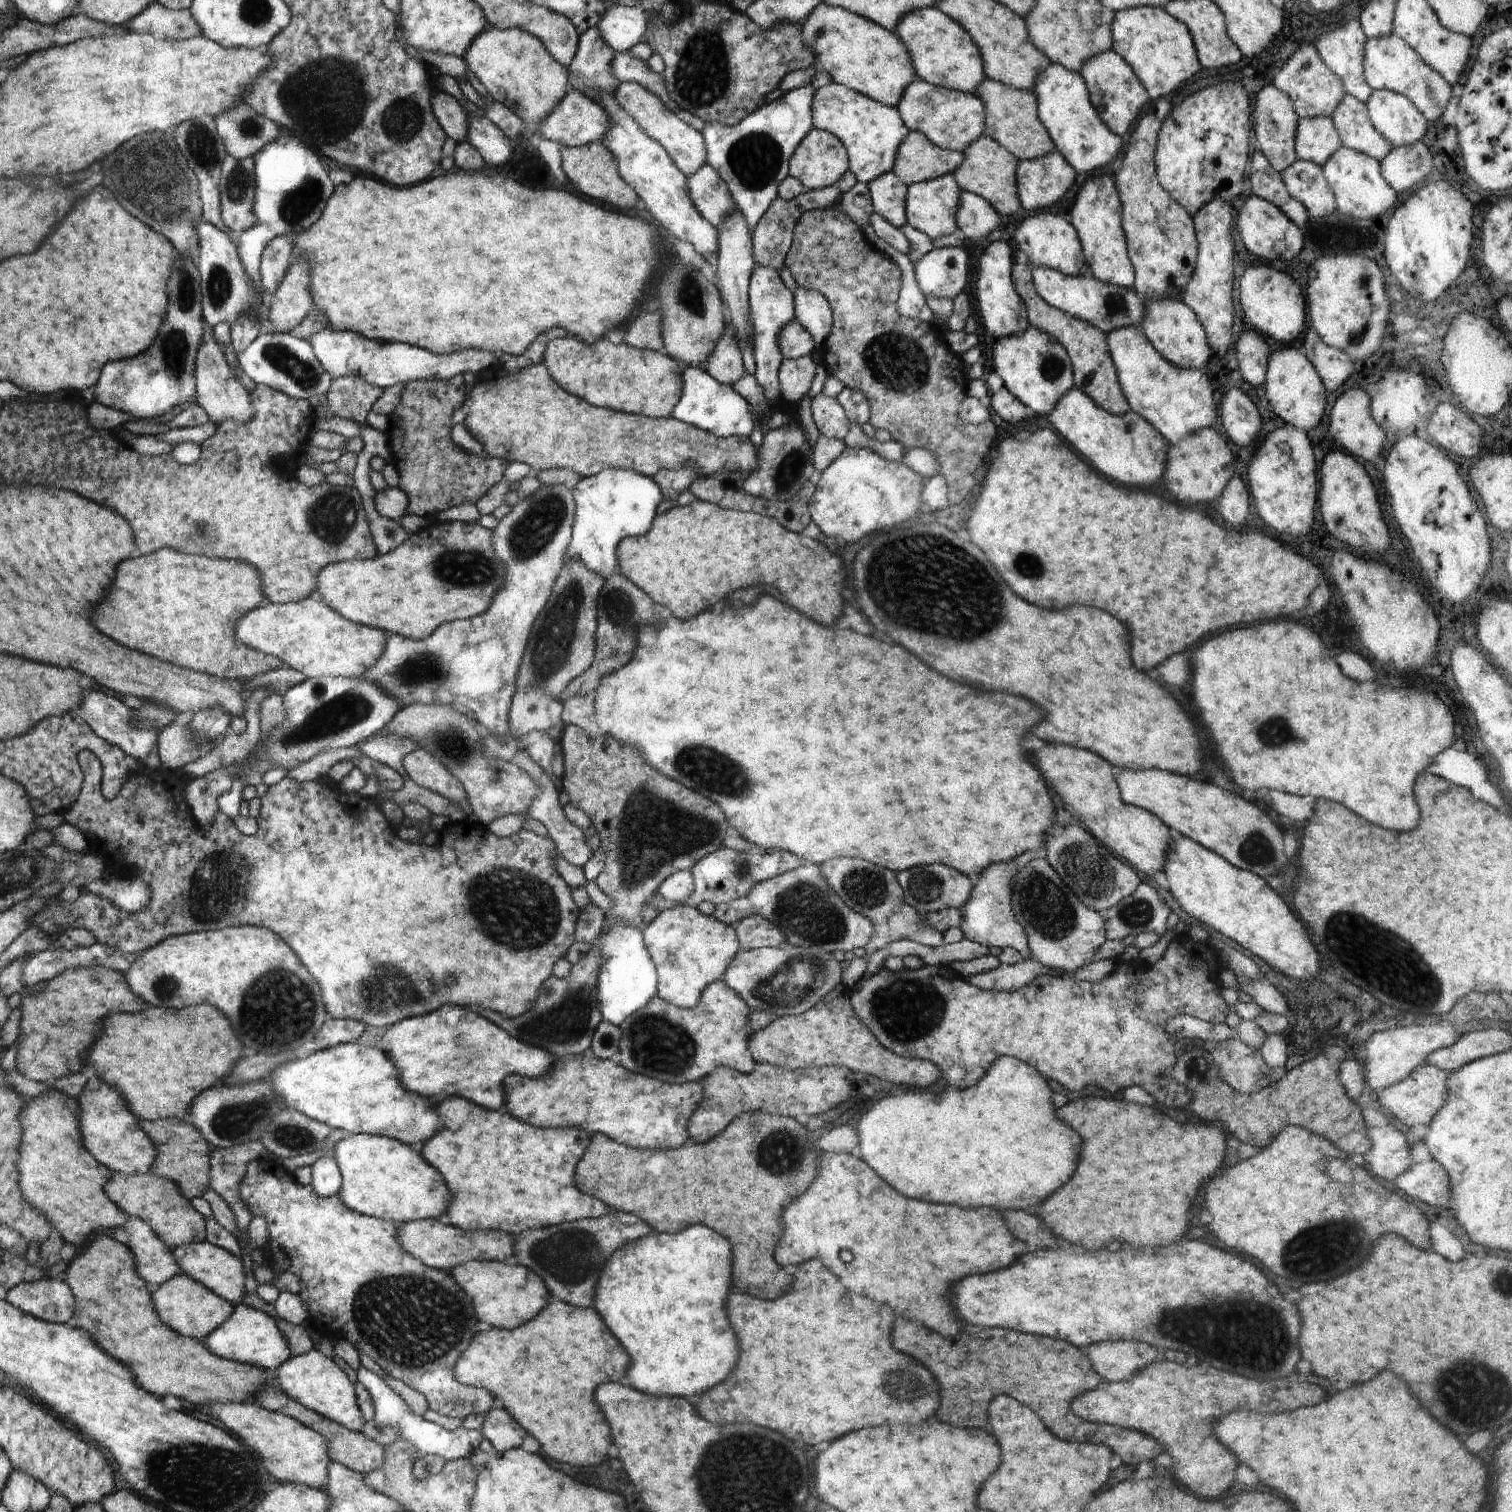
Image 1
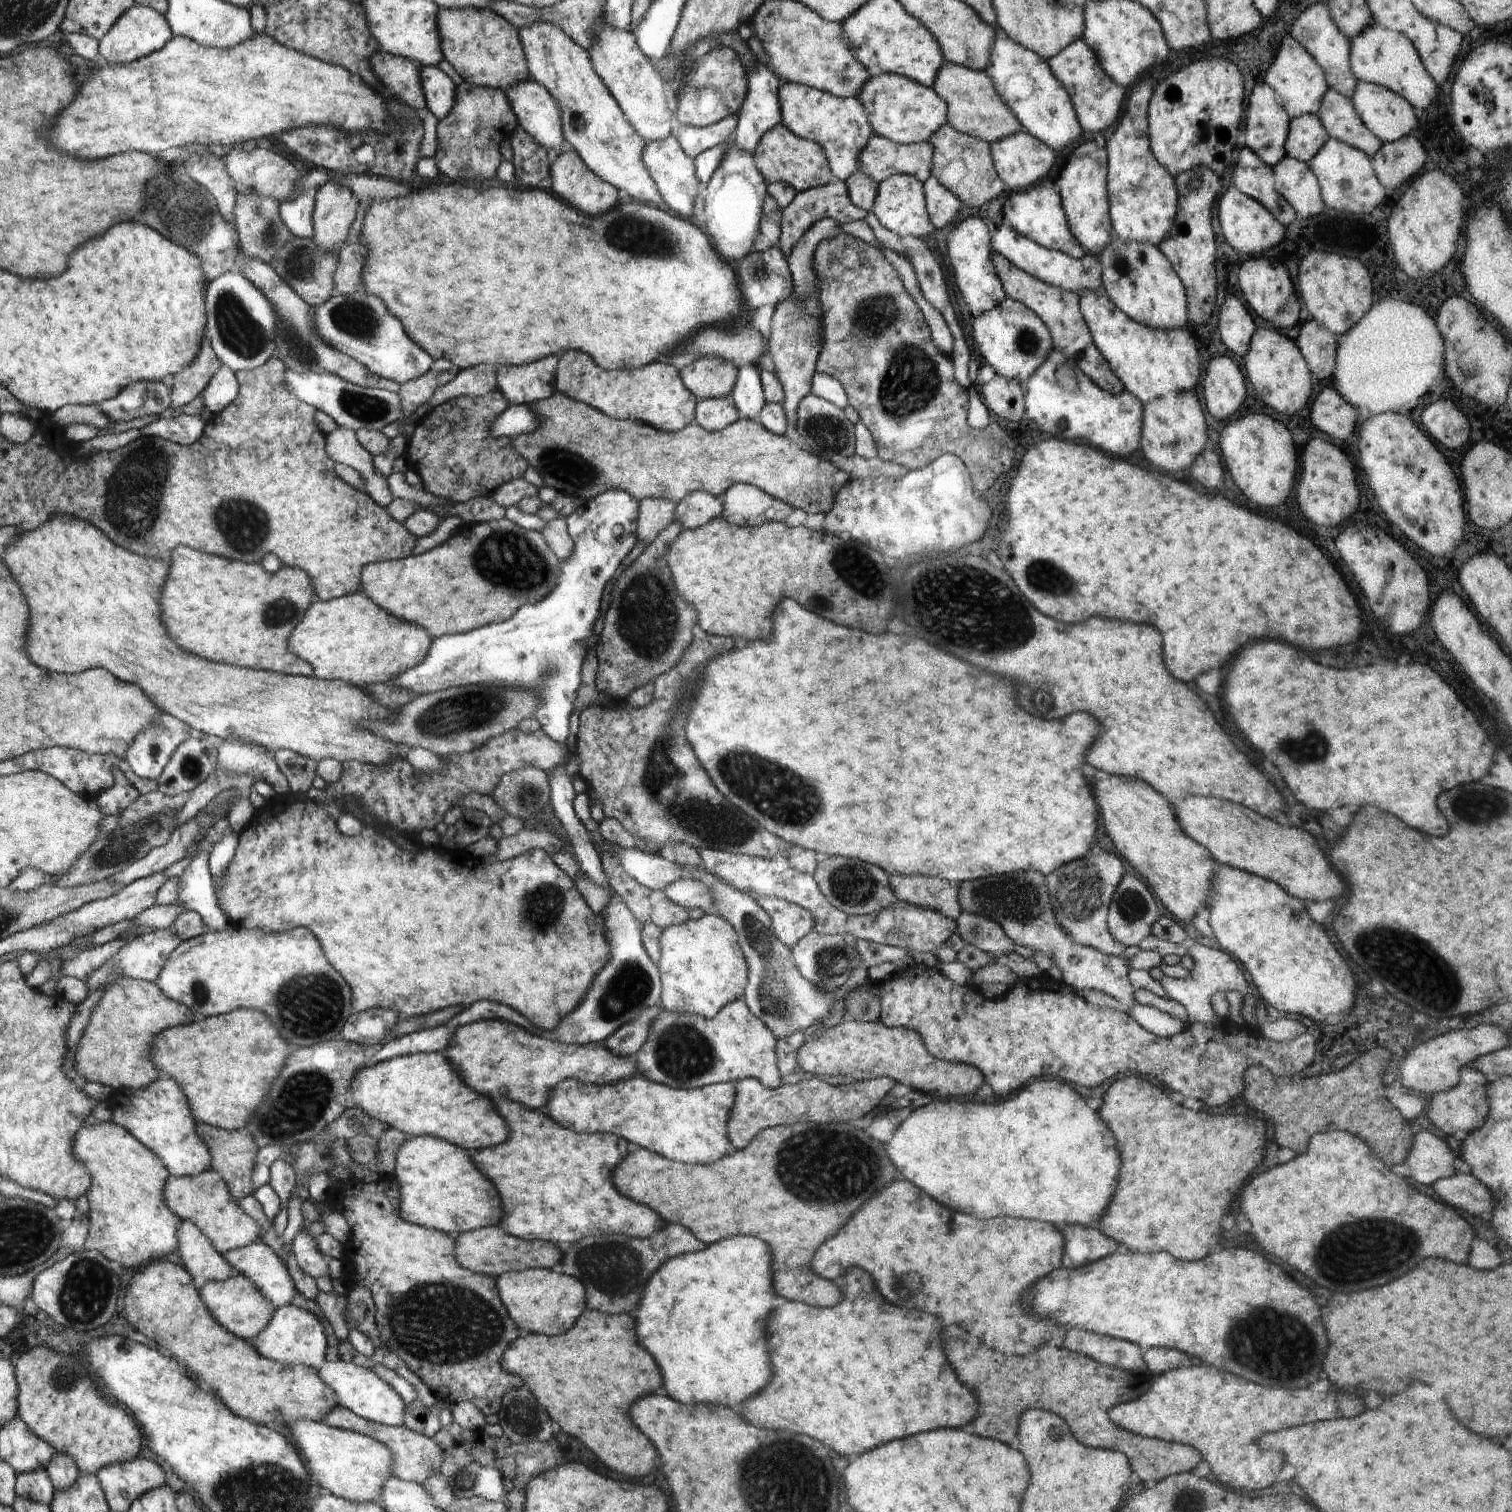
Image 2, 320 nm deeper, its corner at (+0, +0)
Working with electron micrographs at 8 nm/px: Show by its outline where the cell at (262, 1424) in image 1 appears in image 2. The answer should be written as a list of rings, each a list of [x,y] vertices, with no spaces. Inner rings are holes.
[[[299,1420],[282,1425],[286,1434],[303,1450],[310,1476],[332,1496],[353,1502],[371,1502],[382,1496],[382,1486],[392,1477],[393,1452],[385,1444],[372,1437],[339,1429],[324,1422]]]

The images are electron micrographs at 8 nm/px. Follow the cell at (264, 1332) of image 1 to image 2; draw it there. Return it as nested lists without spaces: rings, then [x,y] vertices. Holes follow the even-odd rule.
[[[296,1305],[279,1306],[268,1327],[251,1342],[257,1351],[282,1364],[301,1364],[317,1369],[326,1361],[326,1334],[322,1322],[308,1309]]]

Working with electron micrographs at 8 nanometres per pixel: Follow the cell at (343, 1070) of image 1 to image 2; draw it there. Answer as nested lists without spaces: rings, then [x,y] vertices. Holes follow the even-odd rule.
[[[443,1053],[401,1056],[388,1059],[388,1062],[381,1062],[375,1067],[357,1070],[351,1080],[351,1089],[361,1111],[411,1137],[438,1137],[470,1152],[477,1152],[485,1148],[498,1147],[506,1143],[511,1136],[511,1128],[507,1120],[496,1110],[496,1103],[469,1087]]]

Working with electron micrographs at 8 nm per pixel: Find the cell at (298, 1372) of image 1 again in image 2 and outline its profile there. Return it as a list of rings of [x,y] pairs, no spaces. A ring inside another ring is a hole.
[[[340,1360],[328,1361],[316,1370],[319,1377],[337,1394],[339,1406],[349,1408],[358,1416],[383,1425],[402,1427],[405,1424],[406,1400],[403,1400],[399,1392],[372,1369]]]

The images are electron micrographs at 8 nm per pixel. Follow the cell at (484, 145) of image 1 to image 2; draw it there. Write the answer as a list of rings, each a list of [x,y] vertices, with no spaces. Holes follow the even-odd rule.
[[[420,66],[421,85],[424,89],[427,110],[442,120],[456,103],[456,85],[438,66]]]

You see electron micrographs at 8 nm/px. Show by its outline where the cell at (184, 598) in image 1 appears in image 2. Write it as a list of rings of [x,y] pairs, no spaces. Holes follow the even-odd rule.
[[[182,546],[174,552],[174,576],[170,576],[170,588],[166,588],[166,624],[170,624],[170,632],[178,636],[182,648],[196,656],[206,656],[206,660],[311,677],[313,665],[290,651],[289,640],[316,599],[310,576],[300,568],[280,568],[268,574],[260,564],[222,560],[220,556],[206,556]]]

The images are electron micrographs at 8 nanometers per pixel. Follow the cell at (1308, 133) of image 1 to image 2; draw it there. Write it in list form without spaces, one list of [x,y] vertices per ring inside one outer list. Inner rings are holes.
[[[1318,115],[1297,116],[1289,122],[1285,151],[1287,156],[1301,160],[1308,165],[1328,138],[1328,133],[1322,126]]]

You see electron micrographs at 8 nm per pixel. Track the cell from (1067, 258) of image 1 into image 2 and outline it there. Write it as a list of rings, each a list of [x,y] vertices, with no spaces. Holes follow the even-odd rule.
[[[1032,185],[1012,193],[1003,203],[1003,224],[1043,247],[1066,253],[1075,259],[1085,255],[1086,250],[1069,229],[1056,186]]]

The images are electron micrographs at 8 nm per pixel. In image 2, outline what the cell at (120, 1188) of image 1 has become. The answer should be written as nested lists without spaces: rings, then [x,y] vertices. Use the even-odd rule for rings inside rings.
[[[206,1171],[196,1176],[170,1176],[165,1188],[165,1203],[184,1222],[192,1221],[222,1253],[234,1251],[259,1239],[261,1227],[234,1200],[226,1180],[218,1171]]]

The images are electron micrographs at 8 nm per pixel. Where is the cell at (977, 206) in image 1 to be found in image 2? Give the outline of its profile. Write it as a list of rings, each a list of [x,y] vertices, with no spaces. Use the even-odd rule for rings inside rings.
[[[935,176],[923,182],[923,191],[930,222],[936,230],[950,224],[960,210],[961,200],[942,186]]]

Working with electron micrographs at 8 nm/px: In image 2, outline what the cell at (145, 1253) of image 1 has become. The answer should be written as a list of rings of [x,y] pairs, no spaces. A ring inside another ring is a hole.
[[[185,1221],[179,1229],[179,1250],[177,1254],[180,1258],[180,1264],[185,1264],[184,1268],[193,1276],[196,1284],[201,1284],[206,1281],[225,1281],[232,1276],[236,1276],[239,1272],[225,1259],[225,1256],[216,1248],[213,1242],[203,1233],[203,1230],[195,1225],[192,1221]]]

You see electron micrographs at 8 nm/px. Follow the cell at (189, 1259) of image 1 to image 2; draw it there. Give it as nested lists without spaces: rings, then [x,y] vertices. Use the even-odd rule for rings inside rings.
[[[258,1240],[256,1243],[249,1244],[248,1247],[226,1251],[222,1254],[239,1274],[248,1277],[267,1299],[270,1299],[278,1307],[284,1307],[290,1305],[296,1293],[300,1294],[300,1292],[289,1272],[288,1264],[280,1256],[276,1256],[276,1253],[277,1250],[262,1242],[262,1240]]]

